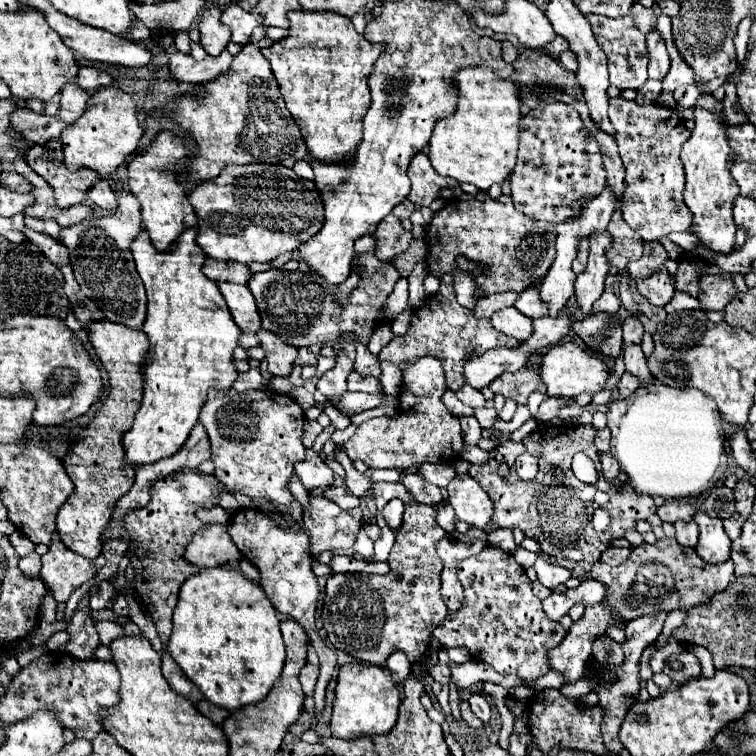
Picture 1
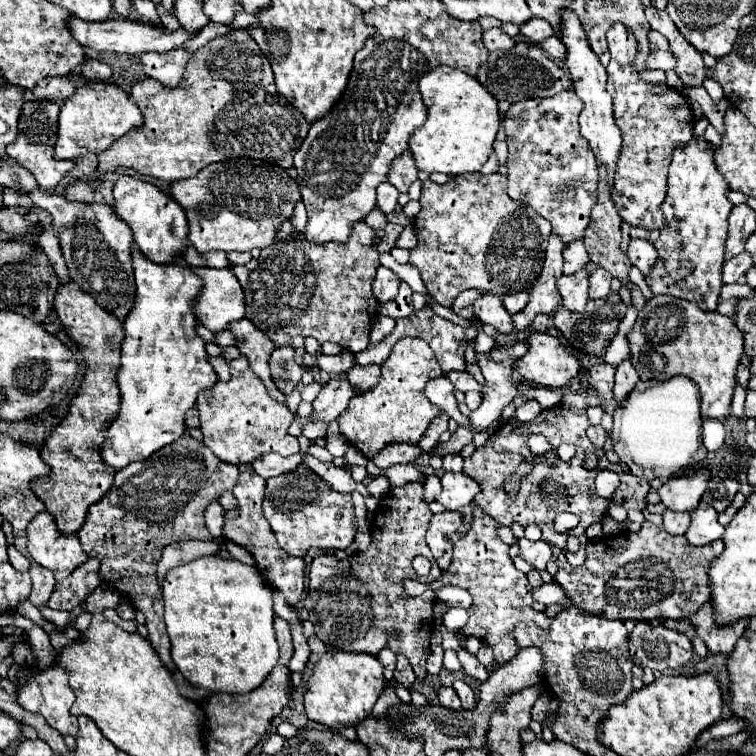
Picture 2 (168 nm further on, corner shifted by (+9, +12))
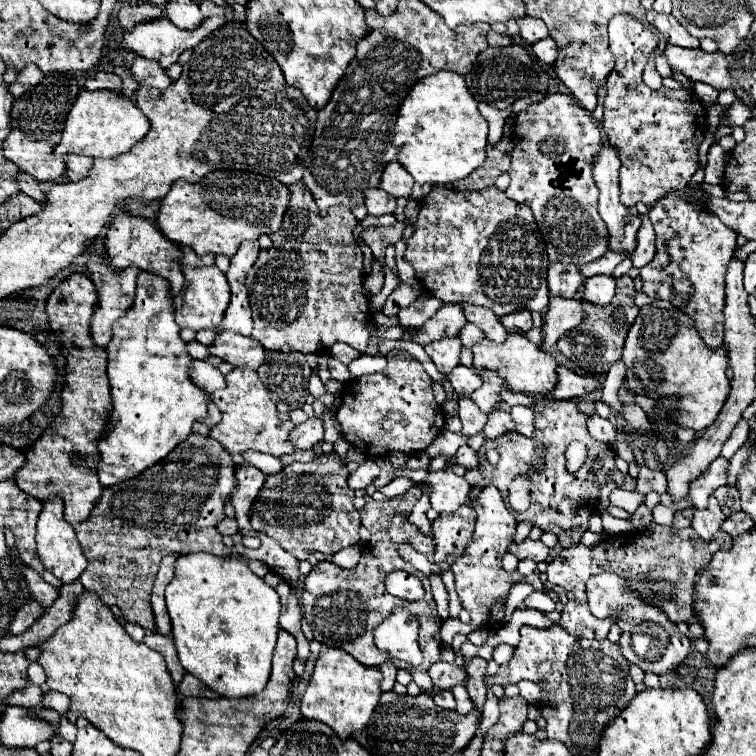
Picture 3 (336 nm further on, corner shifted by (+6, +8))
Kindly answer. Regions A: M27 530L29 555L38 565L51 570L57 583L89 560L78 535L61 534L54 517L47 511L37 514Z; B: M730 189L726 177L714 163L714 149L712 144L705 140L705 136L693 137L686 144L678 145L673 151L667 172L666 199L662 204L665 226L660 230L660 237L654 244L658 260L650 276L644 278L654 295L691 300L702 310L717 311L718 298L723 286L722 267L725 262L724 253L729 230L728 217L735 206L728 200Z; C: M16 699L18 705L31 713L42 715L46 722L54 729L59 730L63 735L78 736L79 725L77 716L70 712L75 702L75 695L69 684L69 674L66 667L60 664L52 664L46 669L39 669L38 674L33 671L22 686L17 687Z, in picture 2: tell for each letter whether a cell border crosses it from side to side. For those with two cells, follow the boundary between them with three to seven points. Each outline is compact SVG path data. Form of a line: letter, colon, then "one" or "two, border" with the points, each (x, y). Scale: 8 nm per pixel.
A: one
B: one
C: one

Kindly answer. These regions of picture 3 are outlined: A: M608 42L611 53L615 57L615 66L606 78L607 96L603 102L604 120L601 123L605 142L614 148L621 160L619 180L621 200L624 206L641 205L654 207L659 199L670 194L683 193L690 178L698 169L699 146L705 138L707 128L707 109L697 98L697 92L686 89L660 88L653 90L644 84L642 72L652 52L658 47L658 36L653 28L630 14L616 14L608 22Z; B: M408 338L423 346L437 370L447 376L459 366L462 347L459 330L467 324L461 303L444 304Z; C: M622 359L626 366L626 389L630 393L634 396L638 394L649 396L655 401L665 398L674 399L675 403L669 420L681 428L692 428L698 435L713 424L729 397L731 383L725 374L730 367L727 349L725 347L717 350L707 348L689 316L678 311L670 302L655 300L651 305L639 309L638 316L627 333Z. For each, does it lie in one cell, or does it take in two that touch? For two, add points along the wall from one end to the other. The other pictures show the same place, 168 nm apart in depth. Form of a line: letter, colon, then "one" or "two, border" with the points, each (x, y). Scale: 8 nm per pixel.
A: one
B: two, border (457, 335), (436, 339), (424, 347)
C: one

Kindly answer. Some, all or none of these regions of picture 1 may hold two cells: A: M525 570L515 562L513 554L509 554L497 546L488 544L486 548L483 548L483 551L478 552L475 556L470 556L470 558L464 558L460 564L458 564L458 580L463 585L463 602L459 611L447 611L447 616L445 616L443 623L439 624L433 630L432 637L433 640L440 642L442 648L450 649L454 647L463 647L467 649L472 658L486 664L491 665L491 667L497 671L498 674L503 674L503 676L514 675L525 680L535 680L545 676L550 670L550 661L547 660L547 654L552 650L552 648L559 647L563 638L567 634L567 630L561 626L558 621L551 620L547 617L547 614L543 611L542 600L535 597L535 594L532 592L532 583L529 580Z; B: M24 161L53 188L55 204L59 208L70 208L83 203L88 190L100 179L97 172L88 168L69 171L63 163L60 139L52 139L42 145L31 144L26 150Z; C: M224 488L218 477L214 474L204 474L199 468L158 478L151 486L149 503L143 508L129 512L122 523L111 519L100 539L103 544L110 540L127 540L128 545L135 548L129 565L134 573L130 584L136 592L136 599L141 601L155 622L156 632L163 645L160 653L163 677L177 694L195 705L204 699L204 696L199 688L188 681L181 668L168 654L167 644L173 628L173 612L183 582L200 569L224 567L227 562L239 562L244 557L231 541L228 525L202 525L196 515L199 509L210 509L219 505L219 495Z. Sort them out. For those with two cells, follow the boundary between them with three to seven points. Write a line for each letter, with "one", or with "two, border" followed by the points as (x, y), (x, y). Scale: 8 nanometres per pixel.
A: one
B: one
C: two, border (202, 525), (191, 536), (189, 542), (184, 547), (183, 553), (199, 569)

